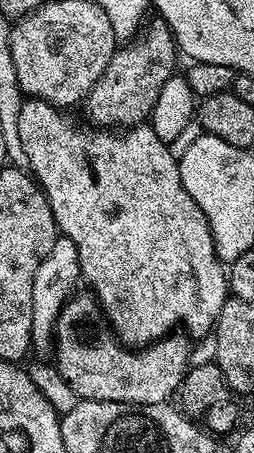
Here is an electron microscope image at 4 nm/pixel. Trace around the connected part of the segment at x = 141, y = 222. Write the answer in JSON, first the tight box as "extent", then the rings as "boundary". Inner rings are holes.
{"extent":[18,99,229,350],"boundary":[[[25,99],[21,113],[18,114],[19,141],[22,142],[23,153],[30,158],[31,175],[48,195],[50,210],[56,219],[59,235],[70,238],[70,241],[77,246],[83,283],[86,282],[92,287],[89,288],[91,295],[95,296],[96,303],[99,304],[100,311],[104,313],[112,331],[116,333],[121,344],[137,350],[179,329],[176,328],[179,324],[184,324],[183,331],[189,337],[204,336],[207,332],[209,335],[215,329],[216,317],[219,316],[224,301],[229,299],[228,278],[225,265],[216,256],[216,244],[212,241],[208,220],[194,202],[194,198],[190,198],[190,194],[186,194],[182,186],[177,153],[175,151],[172,153],[166,141],[158,138],[158,134],[154,134],[151,123],[135,124],[133,128],[123,130],[105,130],[84,122],[79,124],[70,113],[71,111],[57,108],[45,100]]]}

